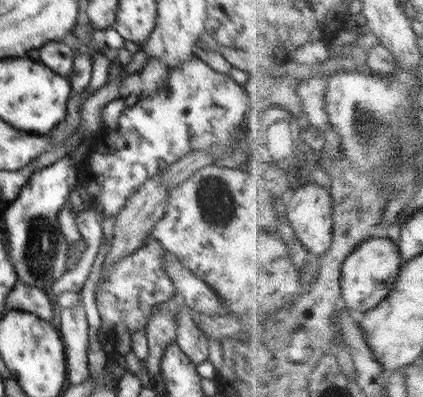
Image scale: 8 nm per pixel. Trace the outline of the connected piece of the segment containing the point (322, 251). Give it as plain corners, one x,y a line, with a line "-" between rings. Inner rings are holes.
310,183
294,191
284,192
284,210
312,257
321,257
330,253
334,246
333,234
333,196
329,187

